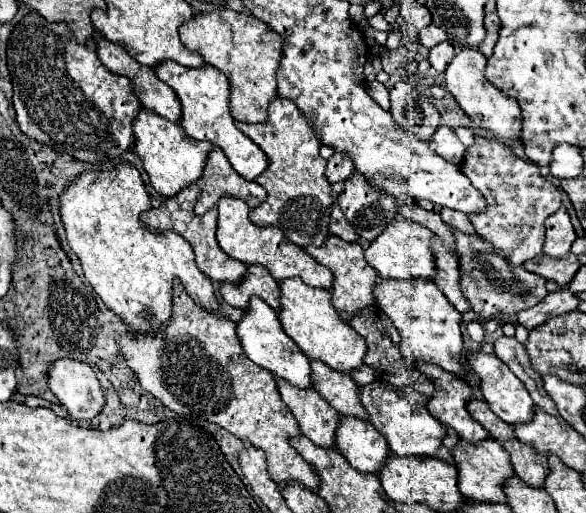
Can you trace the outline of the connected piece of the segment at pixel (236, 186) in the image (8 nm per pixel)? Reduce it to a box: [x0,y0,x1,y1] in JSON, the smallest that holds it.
[195,149,267,213]

